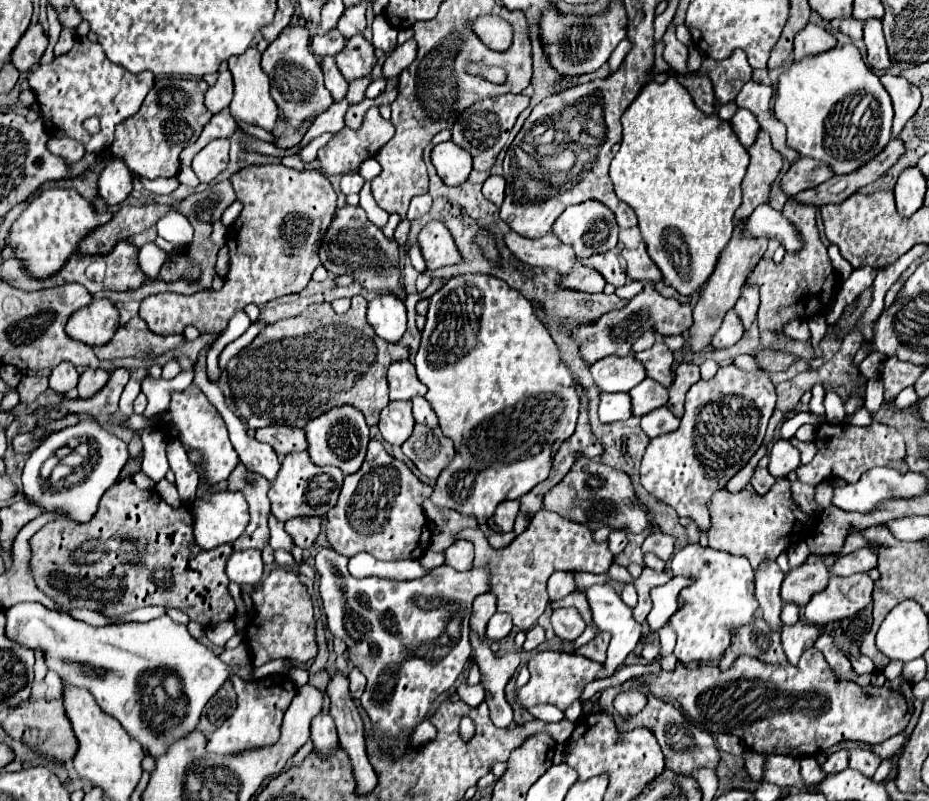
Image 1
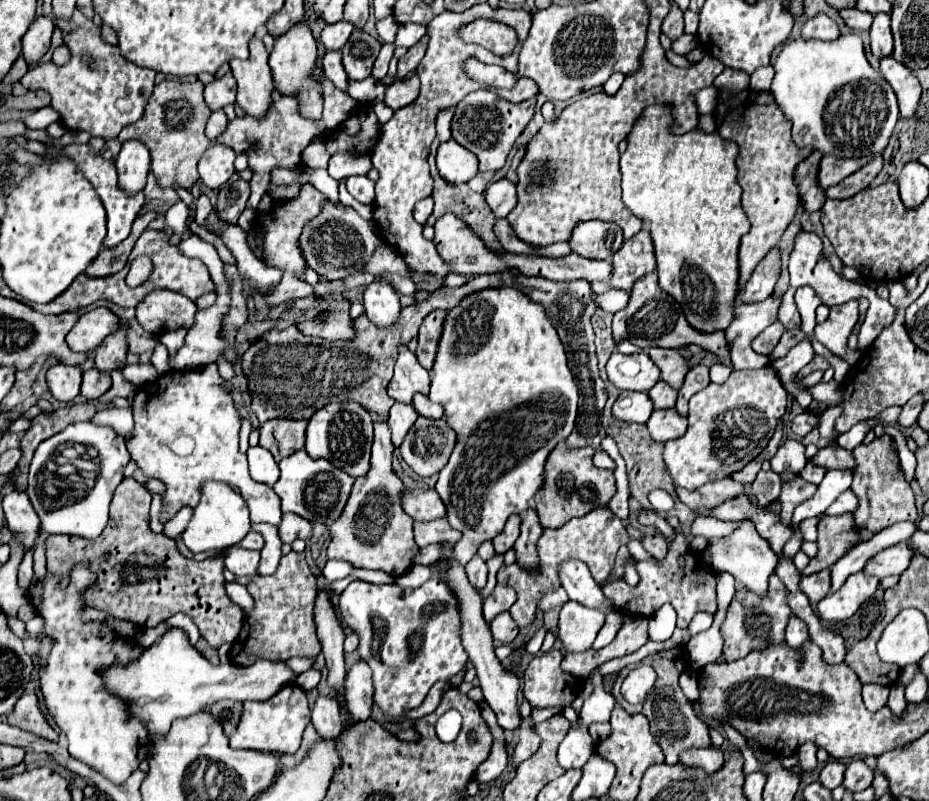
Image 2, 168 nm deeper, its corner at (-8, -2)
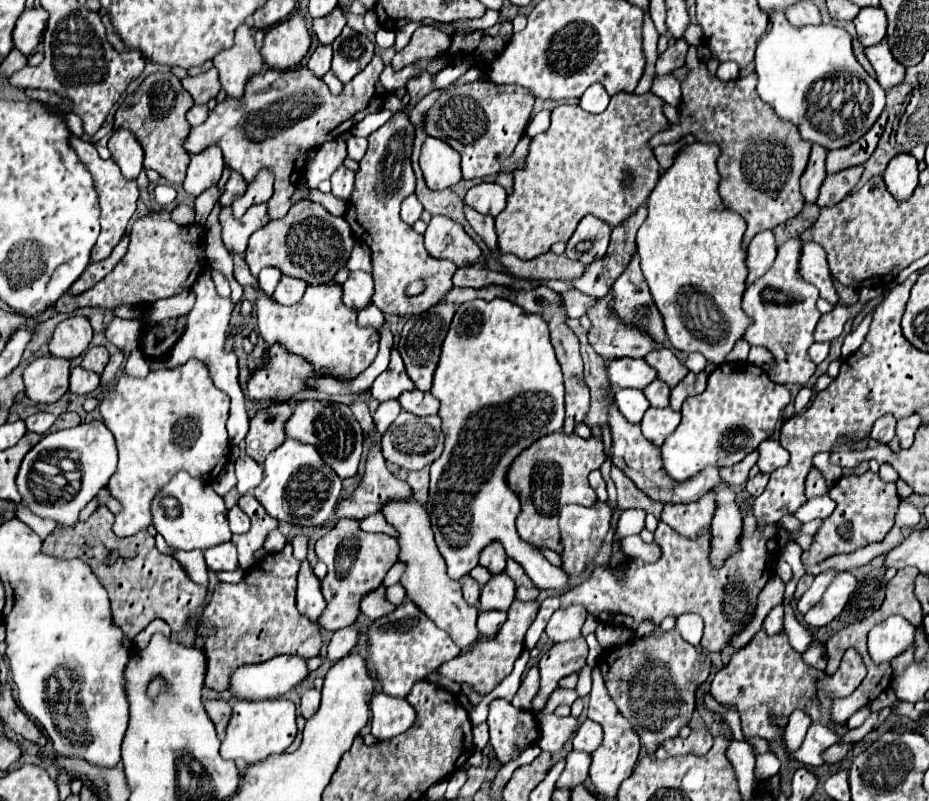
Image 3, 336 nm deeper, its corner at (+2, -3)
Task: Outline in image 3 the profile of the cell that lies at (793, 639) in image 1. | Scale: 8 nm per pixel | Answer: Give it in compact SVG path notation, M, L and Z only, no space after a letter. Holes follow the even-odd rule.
M776 606L772 608L772 612L766 616L764 620L764 630L774 636L774 634L780 634L784 630L784 610L782 606Z

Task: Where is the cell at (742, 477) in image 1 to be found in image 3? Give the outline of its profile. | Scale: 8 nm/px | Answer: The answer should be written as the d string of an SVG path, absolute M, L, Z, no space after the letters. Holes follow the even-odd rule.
M758 450L750 452L742 462L738 462L736 466L730 466L730 468L724 468L720 470L720 478L730 484L730 486L742 486L746 480L748 480L748 472L750 468L756 464L758 460Z

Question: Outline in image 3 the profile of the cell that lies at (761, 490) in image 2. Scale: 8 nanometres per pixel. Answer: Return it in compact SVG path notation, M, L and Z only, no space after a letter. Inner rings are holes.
M756 474L754 478L750 478L748 482L746 482L746 490L748 490L748 494L754 498L754 496L760 496L762 494L762 490L766 488L766 484L768 484L768 474Z

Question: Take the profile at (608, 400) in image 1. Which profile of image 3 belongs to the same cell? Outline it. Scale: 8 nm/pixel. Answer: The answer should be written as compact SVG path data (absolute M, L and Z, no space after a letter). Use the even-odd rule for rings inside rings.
M626 388L626 390L616 390L614 392L614 402L620 410L620 414L632 422L638 424L644 416L644 412L648 410L648 400L644 398L642 390L634 390L634 388Z

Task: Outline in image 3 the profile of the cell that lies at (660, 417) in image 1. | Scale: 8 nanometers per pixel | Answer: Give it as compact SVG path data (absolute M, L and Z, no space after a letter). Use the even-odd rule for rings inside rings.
M648 408L640 426L642 434L656 446L662 446L662 442L676 430L680 424L680 414L672 408Z

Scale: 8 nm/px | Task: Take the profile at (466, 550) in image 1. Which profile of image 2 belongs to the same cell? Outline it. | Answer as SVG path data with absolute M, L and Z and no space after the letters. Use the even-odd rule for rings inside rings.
M476 555L468 565L466 565L466 575L470 579L470 583L482 591L482 585L486 585L486 579L488 579L488 567L486 563Z

